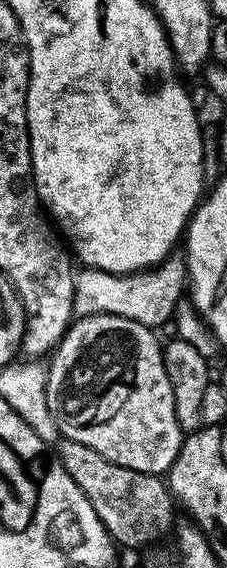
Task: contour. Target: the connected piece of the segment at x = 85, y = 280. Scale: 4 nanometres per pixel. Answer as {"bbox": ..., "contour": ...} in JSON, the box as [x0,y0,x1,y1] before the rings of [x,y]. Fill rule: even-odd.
{"bbox":[73,250,187,330],"contour":[[[174,250],[152,270],[118,274],[98,268],[82,267],[73,281],[73,314],[83,316],[118,316],[139,322],[157,330],[160,324],[167,325],[174,319],[181,291],[187,288],[187,260],[180,251]]]}

